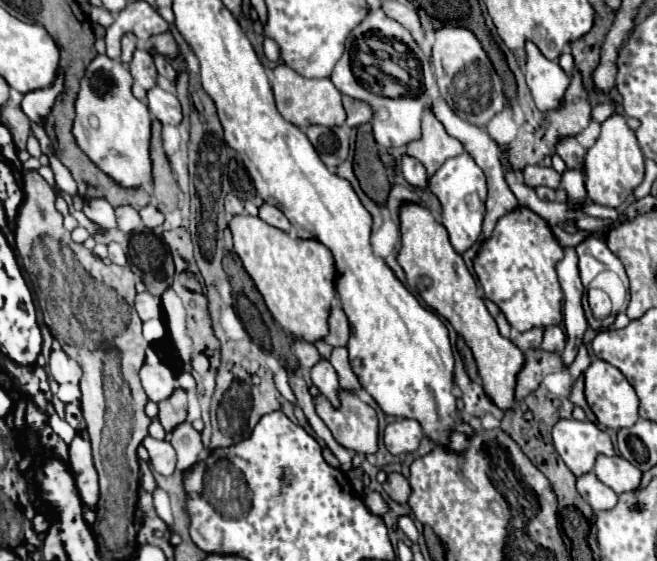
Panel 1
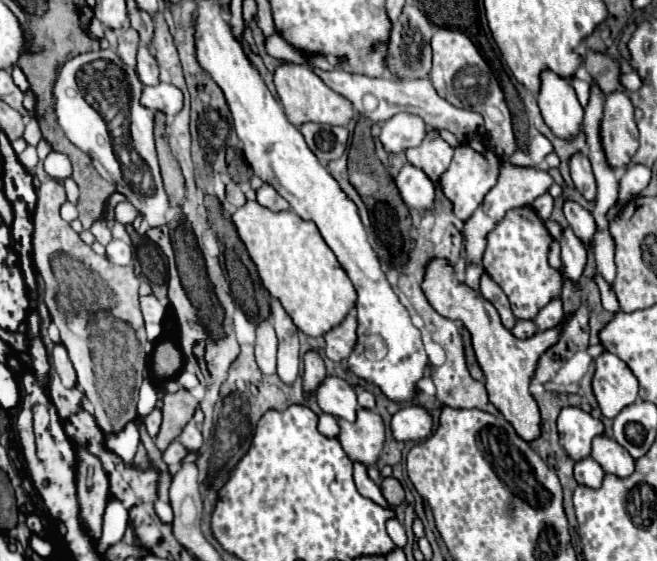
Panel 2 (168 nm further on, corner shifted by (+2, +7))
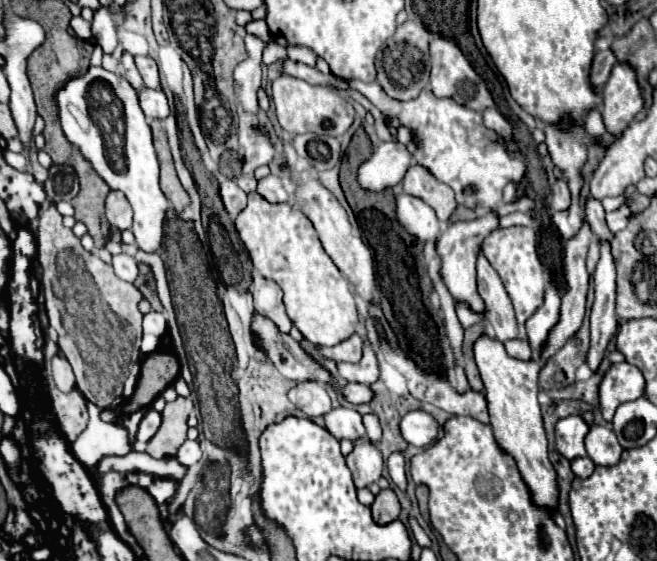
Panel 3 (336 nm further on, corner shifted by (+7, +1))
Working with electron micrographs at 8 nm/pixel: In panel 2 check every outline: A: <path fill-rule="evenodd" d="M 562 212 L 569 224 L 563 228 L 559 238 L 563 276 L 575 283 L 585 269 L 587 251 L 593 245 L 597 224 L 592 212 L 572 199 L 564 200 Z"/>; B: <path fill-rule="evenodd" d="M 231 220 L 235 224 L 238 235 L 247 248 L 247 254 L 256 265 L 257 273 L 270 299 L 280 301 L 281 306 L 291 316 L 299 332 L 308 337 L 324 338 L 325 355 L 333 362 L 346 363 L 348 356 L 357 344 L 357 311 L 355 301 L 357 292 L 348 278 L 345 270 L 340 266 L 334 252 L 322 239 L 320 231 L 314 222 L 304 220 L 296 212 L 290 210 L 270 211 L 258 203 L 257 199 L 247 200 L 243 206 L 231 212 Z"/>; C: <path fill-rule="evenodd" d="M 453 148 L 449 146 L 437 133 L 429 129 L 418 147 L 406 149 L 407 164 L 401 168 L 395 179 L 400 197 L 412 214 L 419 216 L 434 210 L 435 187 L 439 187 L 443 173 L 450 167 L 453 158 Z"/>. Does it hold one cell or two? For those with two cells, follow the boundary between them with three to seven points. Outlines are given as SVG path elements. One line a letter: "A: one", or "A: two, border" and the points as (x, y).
A: two, border (569, 225), (571, 230), (588, 248)
B: two, border (354, 309), (339, 323), (323, 336)
C: two, border (408, 163), (415, 165), (435, 186)

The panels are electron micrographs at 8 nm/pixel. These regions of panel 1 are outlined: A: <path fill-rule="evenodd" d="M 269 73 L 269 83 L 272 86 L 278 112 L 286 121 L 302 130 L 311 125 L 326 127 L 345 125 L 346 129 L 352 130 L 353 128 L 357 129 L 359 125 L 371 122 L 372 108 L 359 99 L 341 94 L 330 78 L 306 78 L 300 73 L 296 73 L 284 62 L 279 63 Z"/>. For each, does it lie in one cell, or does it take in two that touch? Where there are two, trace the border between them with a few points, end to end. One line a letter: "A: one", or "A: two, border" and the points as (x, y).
A: two, border (343, 95), (341, 100), (342, 108), (345, 112), (344, 124)

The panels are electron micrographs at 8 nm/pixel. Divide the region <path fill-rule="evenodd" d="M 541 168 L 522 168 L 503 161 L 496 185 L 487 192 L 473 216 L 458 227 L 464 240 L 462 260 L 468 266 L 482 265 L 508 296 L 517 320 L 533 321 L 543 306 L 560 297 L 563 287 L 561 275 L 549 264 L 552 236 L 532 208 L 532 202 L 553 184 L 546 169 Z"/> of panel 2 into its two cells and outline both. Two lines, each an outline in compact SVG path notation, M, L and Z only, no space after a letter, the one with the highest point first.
M507 161L501 163L496 185L487 192L482 205L474 211L473 216L469 216L469 219L463 221L462 227L458 227L459 233L464 240L462 260L465 261L465 264L468 264L468 266L481 265L487 247L487 237L495 226L502 221L502 217L507 212L516 208L532 207L532 202L536 198L542 196L543 193L547 193L548 188L553 184L553 180L546 169L540 170L541 168L522 168Z
M532 207L510 210L487 237L481 265L508 296L517 320L533 321L543 306L562 293L561 275L549 264L550 243L552 236Z

